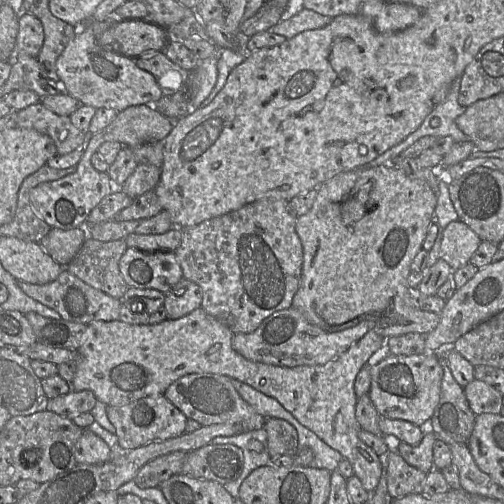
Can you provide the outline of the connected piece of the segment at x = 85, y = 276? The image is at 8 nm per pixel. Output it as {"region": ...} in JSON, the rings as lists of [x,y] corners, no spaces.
{"region":[[[88,237],[77,255],[65,268],[91,287],[122,300],[129,286],[120,272],[119,261],[127,248],[125,239],[103,242]]]}

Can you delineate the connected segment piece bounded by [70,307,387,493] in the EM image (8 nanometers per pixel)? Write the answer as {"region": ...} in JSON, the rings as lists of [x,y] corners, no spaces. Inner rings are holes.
{"region":[[[202,307],[195,309],[191,313],[181,318],[174,320],[166,319],[165,321],[158,324],[132,325],[122,322],[120,319],[113,321],[92,321],[87,324],[86,331],[82,335],[80,347],[77,349],[76,372],[72,382],[70,383],[70,386],[71,389],[74,391],[92,391],[96,396],[97,400],[105,403],[107,406],[122,406],[148,396],[163,395],[166,389],[173,382],[185,375],[196,373],[212,373],[228,376],[232,379],[248,384],[259,392],[276,399],[288,412],[290,412],[299,421],[300,424],[314,432],[323,442],[325,442],[331,448],[337,450],[343,456],[344,459],[347,459],[353,467],[354,475],[360,480],[363,488],[369,493],[373,493],[379,483],[382,474],[382,458],[379,457],[372,448],[370,448],[363,441],[361,441],[358,436],[358,432],[361,430],[361,427],[355,417],[355,409],[358,398],[354,391],[354,382],[359,371],[368,363],[369,359],[373,356],[373,354],[375,354],[378,350],[381,349],[384,342],[387,342],[387,339],[378,334],[375,330],[371,329],[361,339],[352,343],[346,351],[339,354],[338,356],[323,365],[297,366],[289,368],[269,365],[261,362],[254,362],[244,358],[233,349],[233,337],[234,333],[227,326],[207,314]]]}

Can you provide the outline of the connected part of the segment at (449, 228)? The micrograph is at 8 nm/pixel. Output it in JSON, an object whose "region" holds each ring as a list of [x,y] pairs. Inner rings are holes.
{"region":[[[459,219],[452,221],[443,229],[440,259],[456,271],[470,263],[480,243],[480,237],[464,222]]]}

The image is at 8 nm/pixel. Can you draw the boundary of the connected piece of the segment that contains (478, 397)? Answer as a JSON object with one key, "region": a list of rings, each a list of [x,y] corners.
{"region":[[[474,379],[464,387],[464,393],[475,415],[501,413],[503,395],[484,381]]]}

